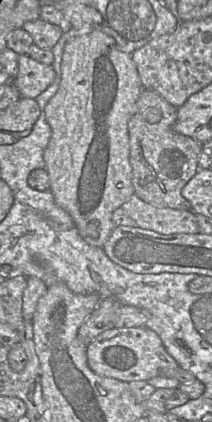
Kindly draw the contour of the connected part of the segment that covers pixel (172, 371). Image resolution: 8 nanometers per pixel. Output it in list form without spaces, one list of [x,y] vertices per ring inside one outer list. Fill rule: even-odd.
[[[146,326],[108,329],[89,343],[86,352],[88,366],[93,372],[127,383],[148,381],[156,376],[174,378],[180,383],[189,383],[196,379],[193,373],[179,366],[177,361],[166,351],[159,335]]]

